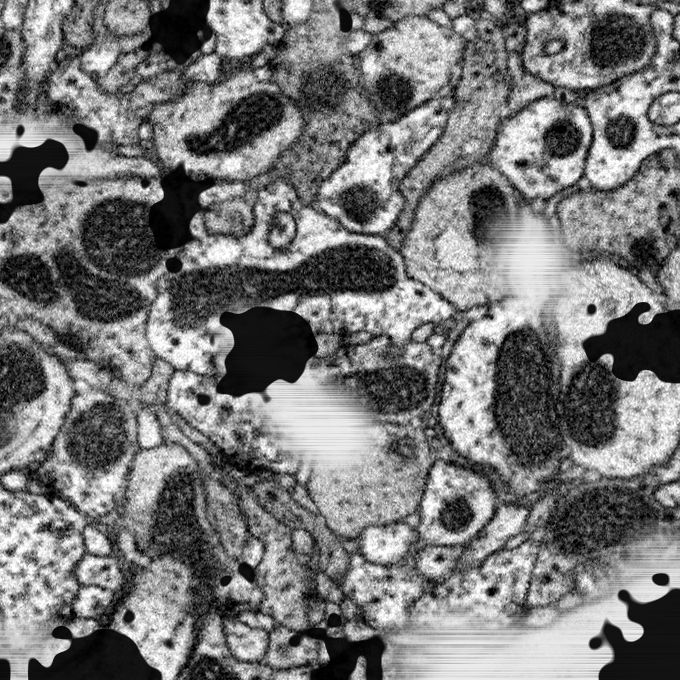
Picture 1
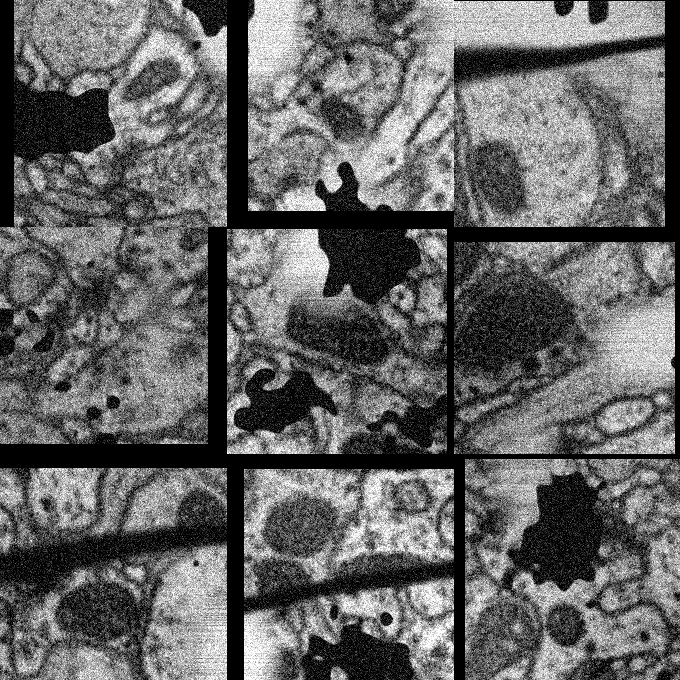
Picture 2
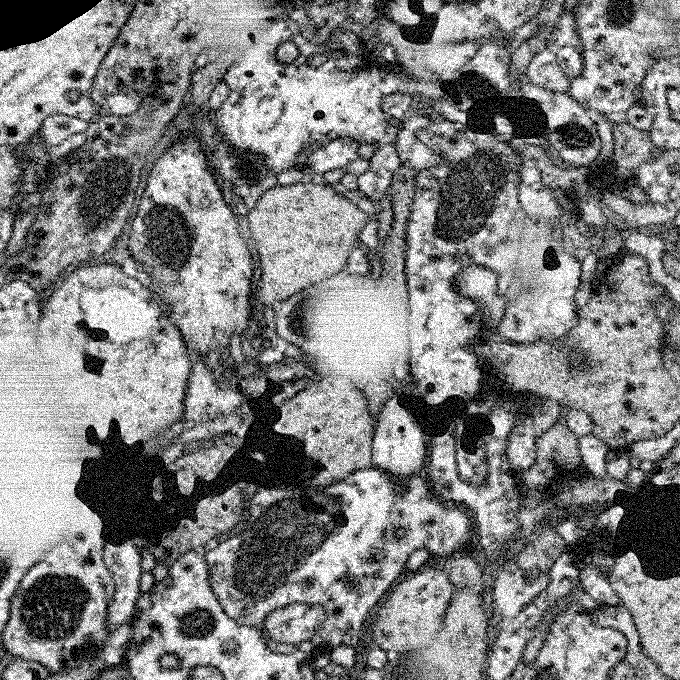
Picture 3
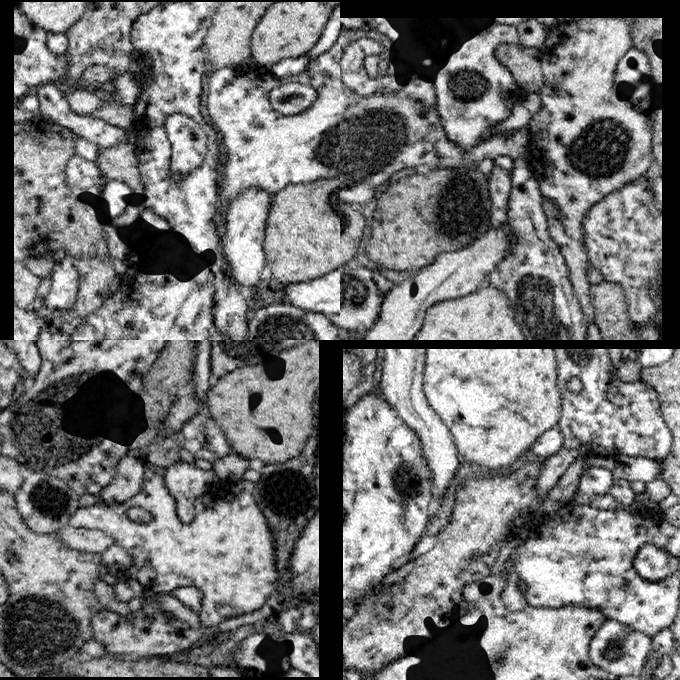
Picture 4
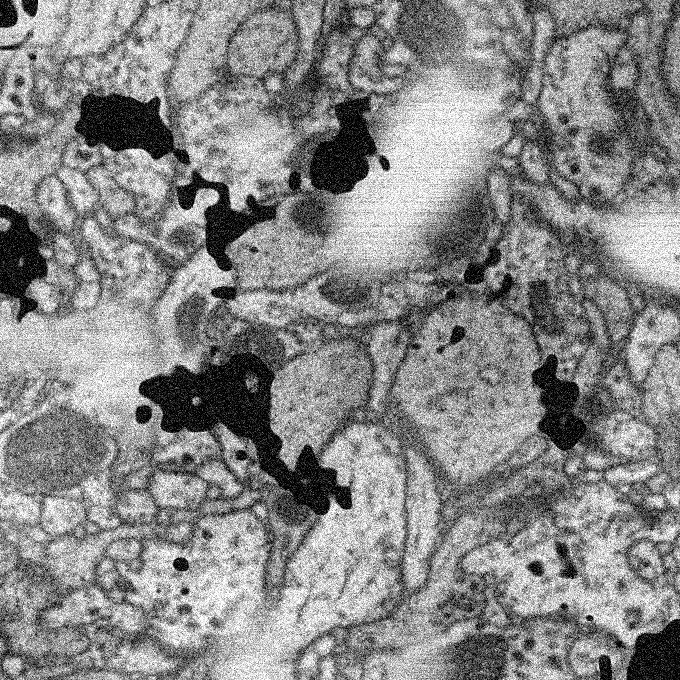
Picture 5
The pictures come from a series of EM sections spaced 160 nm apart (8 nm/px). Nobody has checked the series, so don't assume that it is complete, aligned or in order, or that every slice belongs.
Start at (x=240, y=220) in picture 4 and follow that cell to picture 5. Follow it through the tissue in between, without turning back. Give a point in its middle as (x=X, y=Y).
(x=184, y=440)

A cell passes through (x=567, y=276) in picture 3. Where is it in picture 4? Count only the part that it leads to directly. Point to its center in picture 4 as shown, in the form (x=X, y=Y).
(x=66, y=279)

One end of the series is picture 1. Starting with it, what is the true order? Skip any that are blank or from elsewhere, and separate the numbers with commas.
1, 2, 3, 4, 5

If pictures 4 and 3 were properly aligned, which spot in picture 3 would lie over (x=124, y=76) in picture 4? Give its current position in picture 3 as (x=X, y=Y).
(x=556, y=519)

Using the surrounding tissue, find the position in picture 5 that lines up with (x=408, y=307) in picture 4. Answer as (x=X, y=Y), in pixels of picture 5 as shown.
(x=414, y=302)

